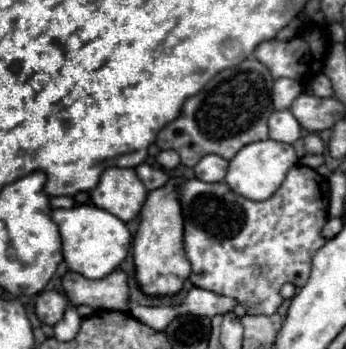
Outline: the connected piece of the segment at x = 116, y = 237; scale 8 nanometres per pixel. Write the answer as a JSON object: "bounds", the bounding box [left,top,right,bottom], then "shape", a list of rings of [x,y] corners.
{"bounds":[52,204,130,278],"shape":[[[82,204],[74,208],[52,210],[52,220],[58,224],[62,234],[62,254],[70,272],[82,274],[86,278],[104,278],[114,272],[130,250],[130,230],[114,214],[96,208],[92,204]]]}

